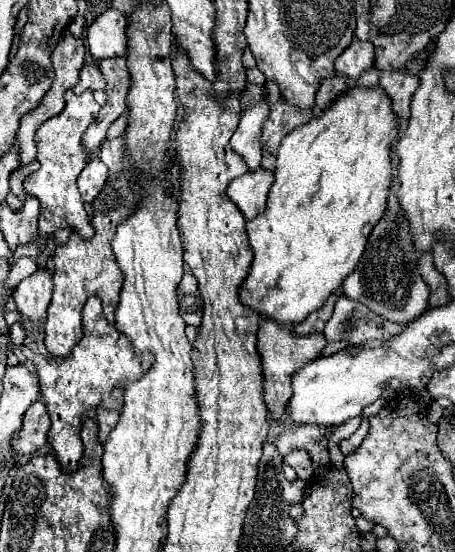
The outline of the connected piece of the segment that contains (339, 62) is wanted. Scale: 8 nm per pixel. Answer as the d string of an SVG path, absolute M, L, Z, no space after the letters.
M355 38L355 40L343 50L343 54L335 60L335 70L337 70L339 74L351 76L351 78L359 78L361 72L365 72L365 70L369 70L369 68L373 66L373 60L375 60L373 44Z

